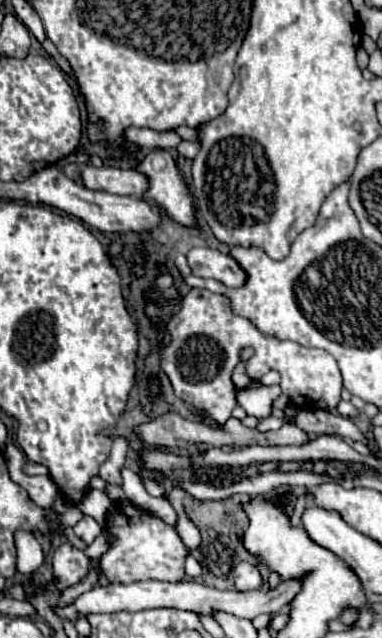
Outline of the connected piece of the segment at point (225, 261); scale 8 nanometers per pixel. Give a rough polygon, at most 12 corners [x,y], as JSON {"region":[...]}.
{"region":[[191,248],[187,264],[195,276],[243,286],[247,274],[229,254]]}

